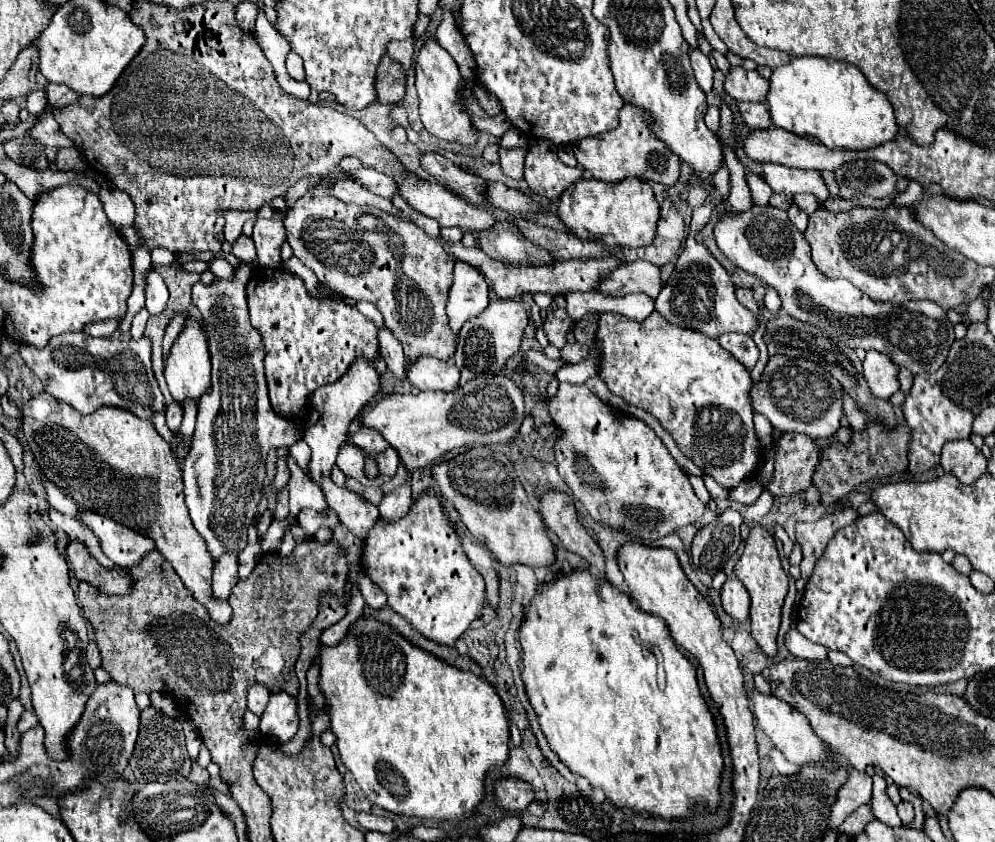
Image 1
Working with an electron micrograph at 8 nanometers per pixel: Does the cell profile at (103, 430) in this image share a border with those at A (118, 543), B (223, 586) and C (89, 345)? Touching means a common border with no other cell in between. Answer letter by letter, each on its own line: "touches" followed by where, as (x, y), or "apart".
A: touches (120, 523)
B: touches (211, 585)
C: touches (97, 409)

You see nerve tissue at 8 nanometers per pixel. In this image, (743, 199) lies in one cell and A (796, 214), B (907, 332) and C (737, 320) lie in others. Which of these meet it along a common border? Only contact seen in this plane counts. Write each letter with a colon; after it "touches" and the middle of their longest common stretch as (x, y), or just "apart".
A: apart
B: touches (741, 211)
C: touches (729, 180)

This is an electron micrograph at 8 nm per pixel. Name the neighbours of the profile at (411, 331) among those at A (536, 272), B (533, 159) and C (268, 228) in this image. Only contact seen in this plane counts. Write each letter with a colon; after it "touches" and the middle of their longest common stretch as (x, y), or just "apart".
A: touches (447, 250)
B: apart
C: touches (284, 230)

